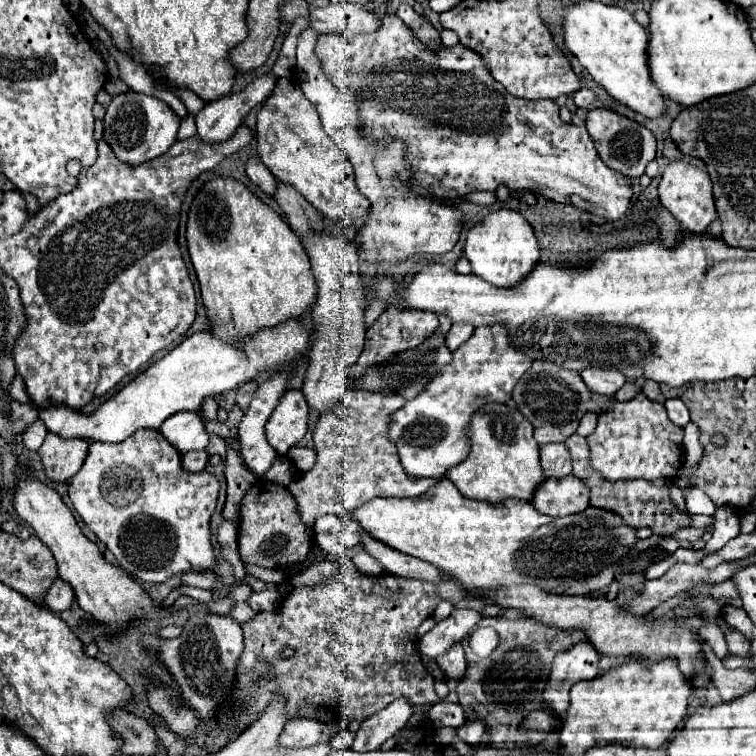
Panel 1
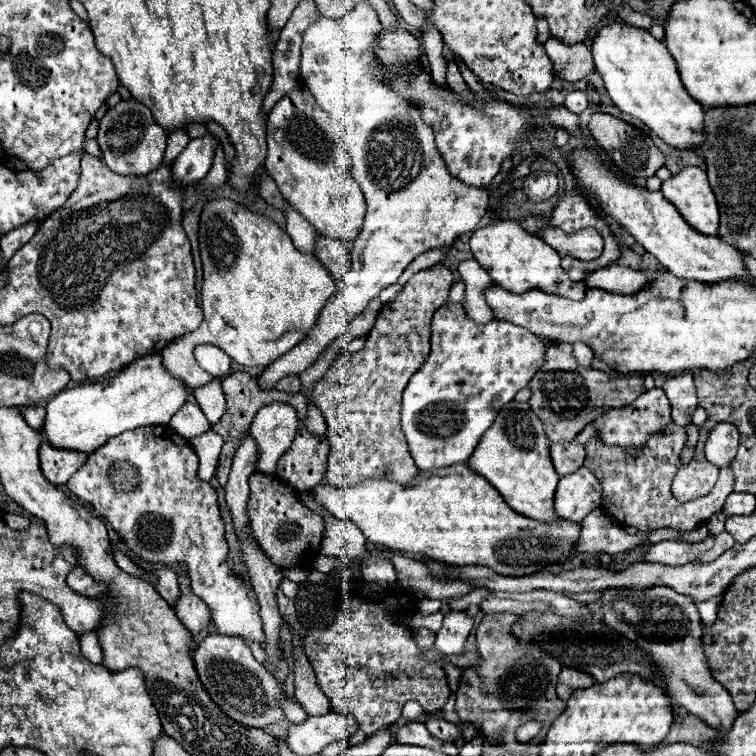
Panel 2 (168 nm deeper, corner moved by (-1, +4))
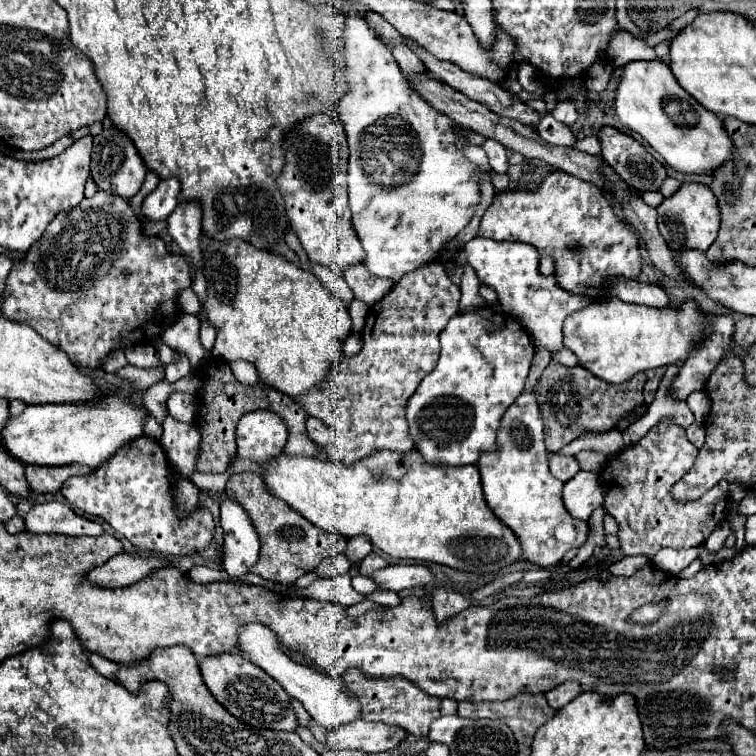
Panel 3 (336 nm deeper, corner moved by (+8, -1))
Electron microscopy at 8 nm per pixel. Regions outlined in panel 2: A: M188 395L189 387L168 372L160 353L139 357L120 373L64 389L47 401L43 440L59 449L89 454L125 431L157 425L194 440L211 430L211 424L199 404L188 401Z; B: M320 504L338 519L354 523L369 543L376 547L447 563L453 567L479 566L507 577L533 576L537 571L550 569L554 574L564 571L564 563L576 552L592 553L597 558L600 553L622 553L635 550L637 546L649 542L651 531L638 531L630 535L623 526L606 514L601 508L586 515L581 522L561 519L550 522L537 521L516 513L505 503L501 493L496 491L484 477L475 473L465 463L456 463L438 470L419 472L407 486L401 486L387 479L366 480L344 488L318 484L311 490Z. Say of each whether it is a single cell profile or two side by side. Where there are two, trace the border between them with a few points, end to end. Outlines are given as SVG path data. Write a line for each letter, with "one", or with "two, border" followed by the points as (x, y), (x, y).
A: two, border (187, 400), (169, 419), (168, 426)
B: two, border (581, 522), (580, 536), (575, 546), (576, 551)

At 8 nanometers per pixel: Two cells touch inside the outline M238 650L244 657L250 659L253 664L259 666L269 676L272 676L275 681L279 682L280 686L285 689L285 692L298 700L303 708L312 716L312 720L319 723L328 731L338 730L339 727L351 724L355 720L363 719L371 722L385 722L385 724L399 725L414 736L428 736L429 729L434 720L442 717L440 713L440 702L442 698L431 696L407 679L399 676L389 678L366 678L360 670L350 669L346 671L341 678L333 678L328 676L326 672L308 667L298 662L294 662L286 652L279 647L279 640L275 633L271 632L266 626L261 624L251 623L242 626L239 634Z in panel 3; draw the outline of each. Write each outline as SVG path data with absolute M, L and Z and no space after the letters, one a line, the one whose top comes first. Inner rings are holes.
M257 623L242 626L238 639L240 654L279 682L290 697L302 704L303 708L312 716L312 720L328 731L338 730L341 726L362 719L359 697L352 689L348 689L343 677L333 678L326 672L294 662L286 652L281 650L277 636L266 626Z
M350 669L343 675L348 689L359 697L362 719L371 722L399 725L414 736L428 736L434 720L442 717L440 702L442 698L431 696L407 679L399 676L389 678L366 678L360 670Z

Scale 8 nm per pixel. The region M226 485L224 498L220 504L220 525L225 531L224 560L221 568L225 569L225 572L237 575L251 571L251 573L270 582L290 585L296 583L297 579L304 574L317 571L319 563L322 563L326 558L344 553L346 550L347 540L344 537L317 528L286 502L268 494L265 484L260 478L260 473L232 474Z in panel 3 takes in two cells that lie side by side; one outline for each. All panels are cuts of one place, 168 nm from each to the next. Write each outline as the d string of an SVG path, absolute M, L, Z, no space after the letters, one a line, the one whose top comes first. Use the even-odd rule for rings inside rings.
M260 473L232 474L226 485L225 492L247 511L259 535L259 559L250 569L251 573L273 583L290 585L296 583L304 574L317 571L319 563L326 558L344 553L346 550L347 540L344 537L317 528L286 502L268 494Z
M226 492L220 506L220 525L225 531L224 560L221 568L233 575L248 573L259 559L259 535L247 511Z

